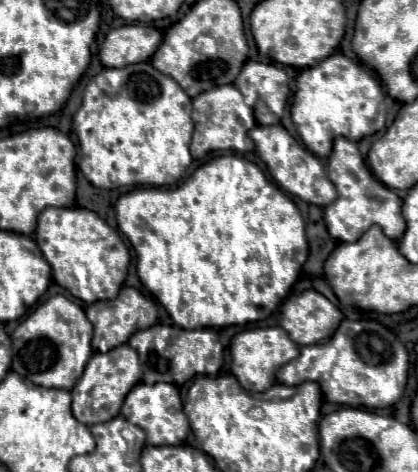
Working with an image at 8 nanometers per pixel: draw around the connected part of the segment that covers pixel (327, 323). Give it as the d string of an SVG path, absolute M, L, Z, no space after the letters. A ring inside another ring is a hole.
M310 289L298 297L290 295L284 301L280 327L290 333L294 343L316 345L326 343L342 319L344 315L336 305L332 305L322 293Z

